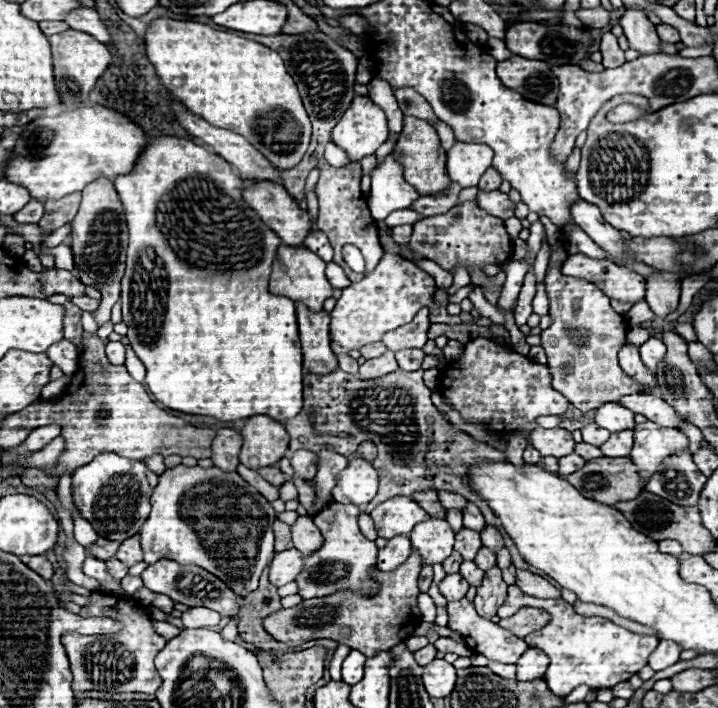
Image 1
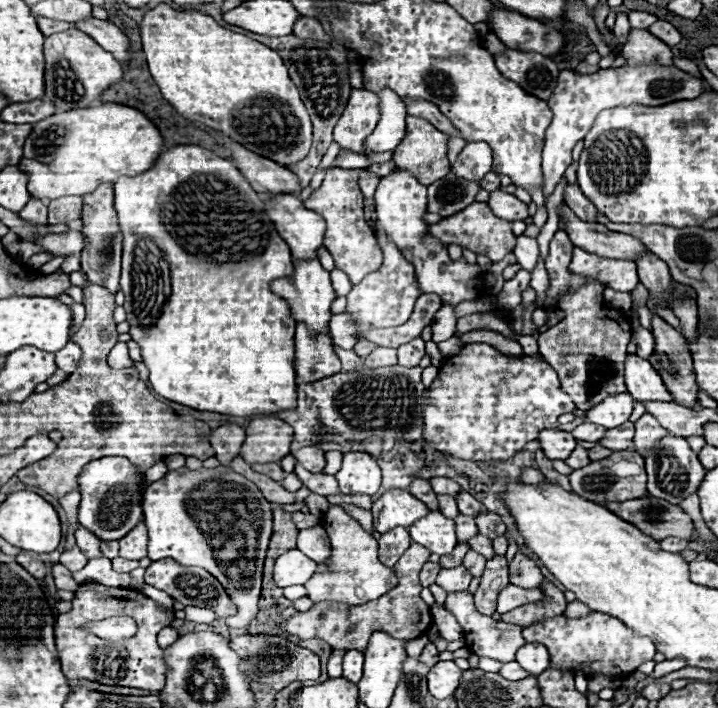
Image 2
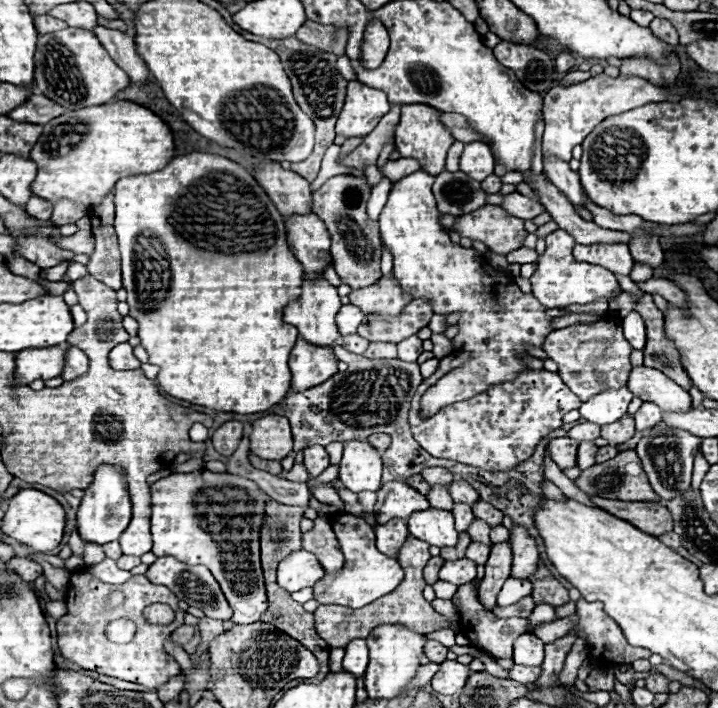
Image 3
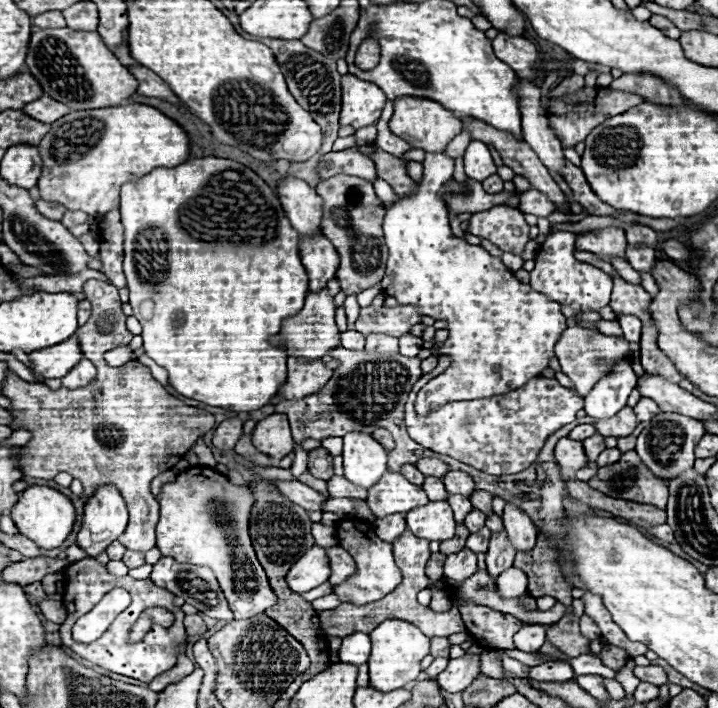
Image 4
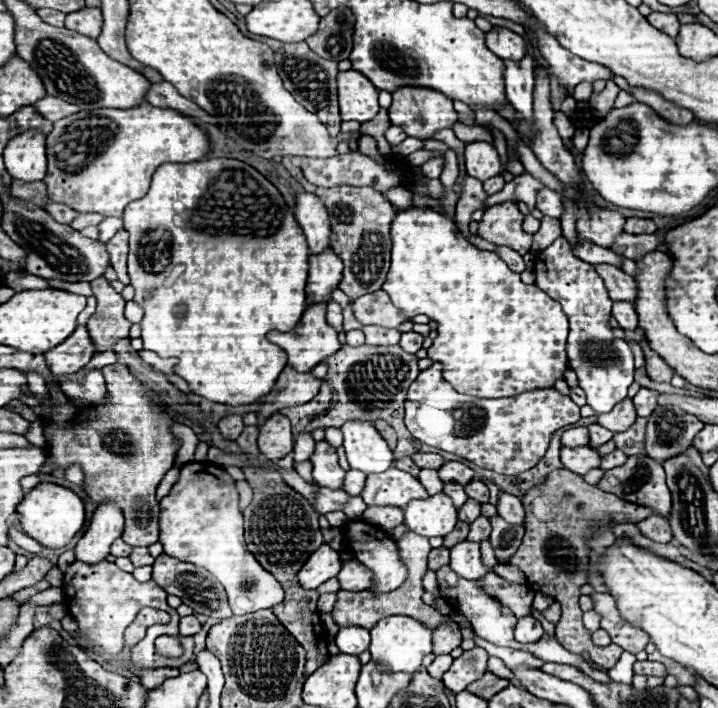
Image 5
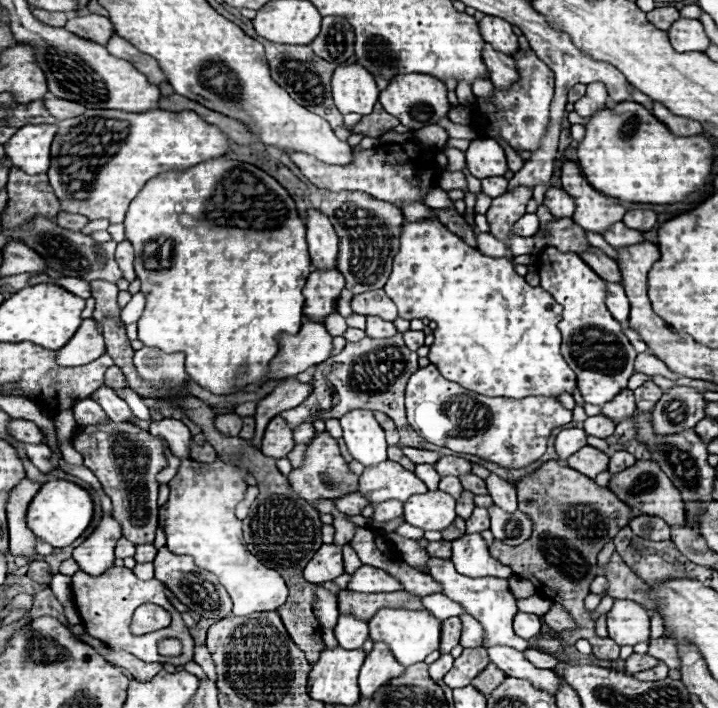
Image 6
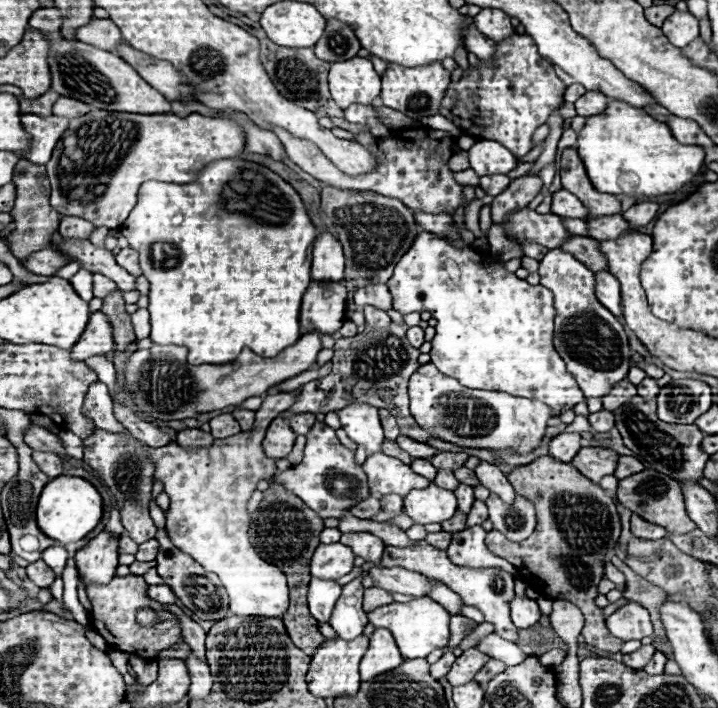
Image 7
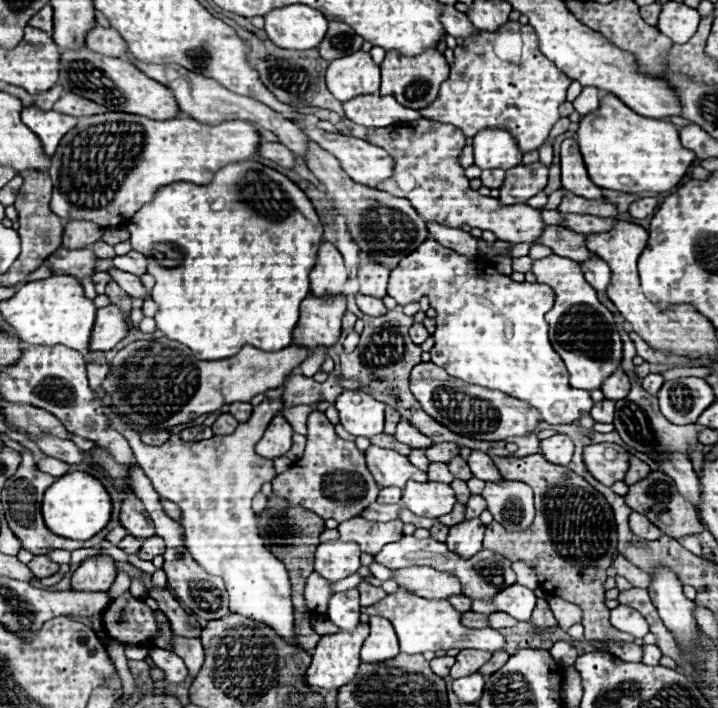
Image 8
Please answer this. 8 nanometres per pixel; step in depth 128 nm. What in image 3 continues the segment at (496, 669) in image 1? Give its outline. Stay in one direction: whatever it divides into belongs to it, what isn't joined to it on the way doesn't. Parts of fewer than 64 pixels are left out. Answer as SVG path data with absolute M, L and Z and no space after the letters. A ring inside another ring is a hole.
M518 664L510 668L510 678L520 684L532 684L538 680L540 674L542 674L542 668L518 668Z

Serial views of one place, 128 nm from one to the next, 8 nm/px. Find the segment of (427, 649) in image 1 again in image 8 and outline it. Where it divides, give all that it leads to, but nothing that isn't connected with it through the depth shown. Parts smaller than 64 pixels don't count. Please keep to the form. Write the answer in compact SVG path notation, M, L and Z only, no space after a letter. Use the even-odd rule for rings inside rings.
M466 612L466 614L462 614L462 624L466 624L468 628L486 628L488 616L482 616L478 612Z

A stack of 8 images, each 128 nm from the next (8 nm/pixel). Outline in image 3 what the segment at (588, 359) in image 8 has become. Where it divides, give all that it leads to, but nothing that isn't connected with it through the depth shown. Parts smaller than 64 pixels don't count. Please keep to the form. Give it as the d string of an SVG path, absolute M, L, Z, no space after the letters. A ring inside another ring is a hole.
M556 230L546 236L546 252L538 258L538 268L532 274L532 294L546 308L560 308L560 304L590 304L600 298L610 298L610 294L618 288L618 282L612 272L606 268L598 268L596 264L582 264L574 260L572 248L574 238L566 230ZM622 386L618 390L612 388L610 392L600 392L598 396L592 396L590 400L586 400L580 406L580 414L588 422L594 422L600 426L612 424L626 414L630 400L632 400L632 392L626 386Z

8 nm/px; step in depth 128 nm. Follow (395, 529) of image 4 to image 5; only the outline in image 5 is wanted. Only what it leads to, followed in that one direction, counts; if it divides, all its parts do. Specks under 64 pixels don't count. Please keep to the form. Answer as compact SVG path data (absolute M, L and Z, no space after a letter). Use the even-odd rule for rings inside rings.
M366 508L362 520L378 526L384 532L390 532L392 528L404 522L404 512L402 508Z

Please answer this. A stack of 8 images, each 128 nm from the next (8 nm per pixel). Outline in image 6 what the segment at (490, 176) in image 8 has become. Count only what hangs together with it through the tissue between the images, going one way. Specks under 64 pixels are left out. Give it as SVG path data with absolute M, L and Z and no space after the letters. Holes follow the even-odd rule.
M492 176L492 178L482 180L482 192L490 198L502 196L506 190L508 190L508 180L504 176Z

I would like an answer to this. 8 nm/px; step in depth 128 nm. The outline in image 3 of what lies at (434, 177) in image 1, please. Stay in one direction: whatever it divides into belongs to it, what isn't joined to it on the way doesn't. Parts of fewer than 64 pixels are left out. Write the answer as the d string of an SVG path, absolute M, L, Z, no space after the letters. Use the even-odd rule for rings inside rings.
M402 104L400 122L394 126L396 136L396 150L402 154L402 158L414 158L420 162L422 170L438 176L446 166L446 154L450 146L454 144L454 136L450 136L450 130L442 124L440 114L436 108L430 108L426 104Z

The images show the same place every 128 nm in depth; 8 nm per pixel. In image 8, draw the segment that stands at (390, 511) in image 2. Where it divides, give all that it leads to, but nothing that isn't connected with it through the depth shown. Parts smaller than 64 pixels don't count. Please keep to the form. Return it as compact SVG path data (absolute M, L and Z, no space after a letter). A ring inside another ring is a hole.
M370 446L366 452L366 464L378 482L378 486L398 486L404 488L406 482L412 478L416 482L426 482L426 472L414 468L406 456L398 454L396 450L386 450L378 446Z

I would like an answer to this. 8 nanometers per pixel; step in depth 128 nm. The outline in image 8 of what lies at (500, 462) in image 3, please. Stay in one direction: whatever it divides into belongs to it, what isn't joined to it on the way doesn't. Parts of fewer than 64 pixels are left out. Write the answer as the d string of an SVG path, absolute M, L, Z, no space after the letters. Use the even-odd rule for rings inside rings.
M420 362L410 376L410 390L420 402L422 410L456 434L476 440L506 440L510 436L528 436L540 422L540 414L522 400L490 388L486 388L486 396L468 396L472 394L470 388L470 384L454 380L444 372L444 368L438 368L432 362Z

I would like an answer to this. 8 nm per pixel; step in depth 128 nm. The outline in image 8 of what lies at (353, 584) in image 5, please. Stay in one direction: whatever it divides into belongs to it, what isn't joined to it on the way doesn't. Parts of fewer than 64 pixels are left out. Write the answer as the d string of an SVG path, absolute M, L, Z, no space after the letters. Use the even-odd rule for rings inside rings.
M410 566L396 570L392 578L408 592L430 600L448 600L450 596L462 594L462 584L458 584L458 578L448 572L438 572L436 568Z

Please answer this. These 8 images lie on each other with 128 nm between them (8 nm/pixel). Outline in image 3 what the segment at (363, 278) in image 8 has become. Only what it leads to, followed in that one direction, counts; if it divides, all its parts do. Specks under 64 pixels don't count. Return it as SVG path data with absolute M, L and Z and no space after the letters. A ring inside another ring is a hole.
M412 300L406 304L406 308L402 308L402 316L394 316L394 320L382 320L382 316L366 316L358 326L358 334L372 342L400 342L428 326L432 314L432 306L426 300Z

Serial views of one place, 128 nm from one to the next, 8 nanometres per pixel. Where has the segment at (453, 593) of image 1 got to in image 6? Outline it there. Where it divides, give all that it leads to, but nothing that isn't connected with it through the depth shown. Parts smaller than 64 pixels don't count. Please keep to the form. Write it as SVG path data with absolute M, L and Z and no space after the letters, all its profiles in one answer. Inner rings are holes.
M466 534L452 542L452 558L456 570L470 578L480 576L496 576L496 578L510 578L514 572L504 564L498 564L488 552L486 542L480 534Z

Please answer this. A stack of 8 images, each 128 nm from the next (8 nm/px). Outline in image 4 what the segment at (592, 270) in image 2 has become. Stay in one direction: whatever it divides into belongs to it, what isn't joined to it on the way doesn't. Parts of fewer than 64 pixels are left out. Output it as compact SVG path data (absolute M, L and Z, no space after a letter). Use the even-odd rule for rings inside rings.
M598 228L590 230L586 234L576 236L576 250L586 250L594 254L606 254L606 256L622 256L626 252L626 236L622 228Z

